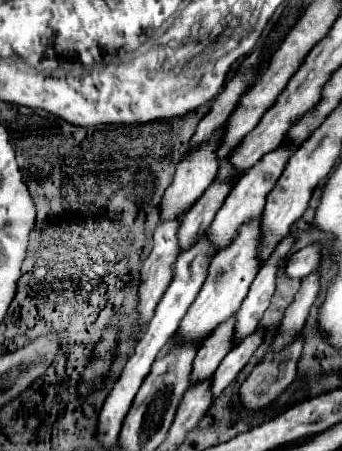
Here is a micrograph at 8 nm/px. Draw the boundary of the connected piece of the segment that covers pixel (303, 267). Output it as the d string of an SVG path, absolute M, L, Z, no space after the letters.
M308 246L308 248L302 248L298 252L294 252L286 264L284 264L284 274L288 278L304 278L308 276L320 262L320 256L318 256L318 246Z

